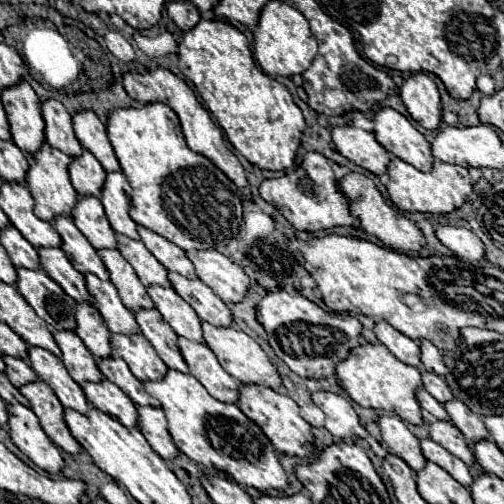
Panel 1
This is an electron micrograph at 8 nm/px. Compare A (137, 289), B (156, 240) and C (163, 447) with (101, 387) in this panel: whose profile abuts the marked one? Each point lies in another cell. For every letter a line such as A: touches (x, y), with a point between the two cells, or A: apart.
A: apart
B: apart
C: touches (137, 414)

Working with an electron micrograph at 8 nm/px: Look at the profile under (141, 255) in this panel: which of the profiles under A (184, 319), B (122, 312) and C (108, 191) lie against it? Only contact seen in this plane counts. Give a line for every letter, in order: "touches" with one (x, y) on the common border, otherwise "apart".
A: touches (158, 284)
B: apart
C: touches (127, 236)

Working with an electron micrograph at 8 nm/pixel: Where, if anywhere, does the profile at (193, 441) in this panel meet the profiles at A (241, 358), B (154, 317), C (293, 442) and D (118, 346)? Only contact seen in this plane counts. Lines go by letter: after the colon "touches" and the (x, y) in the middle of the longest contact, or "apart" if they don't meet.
A: apart
B: touches (178, 370)
C: touches (258, 426)
D: touches (156, 379)

